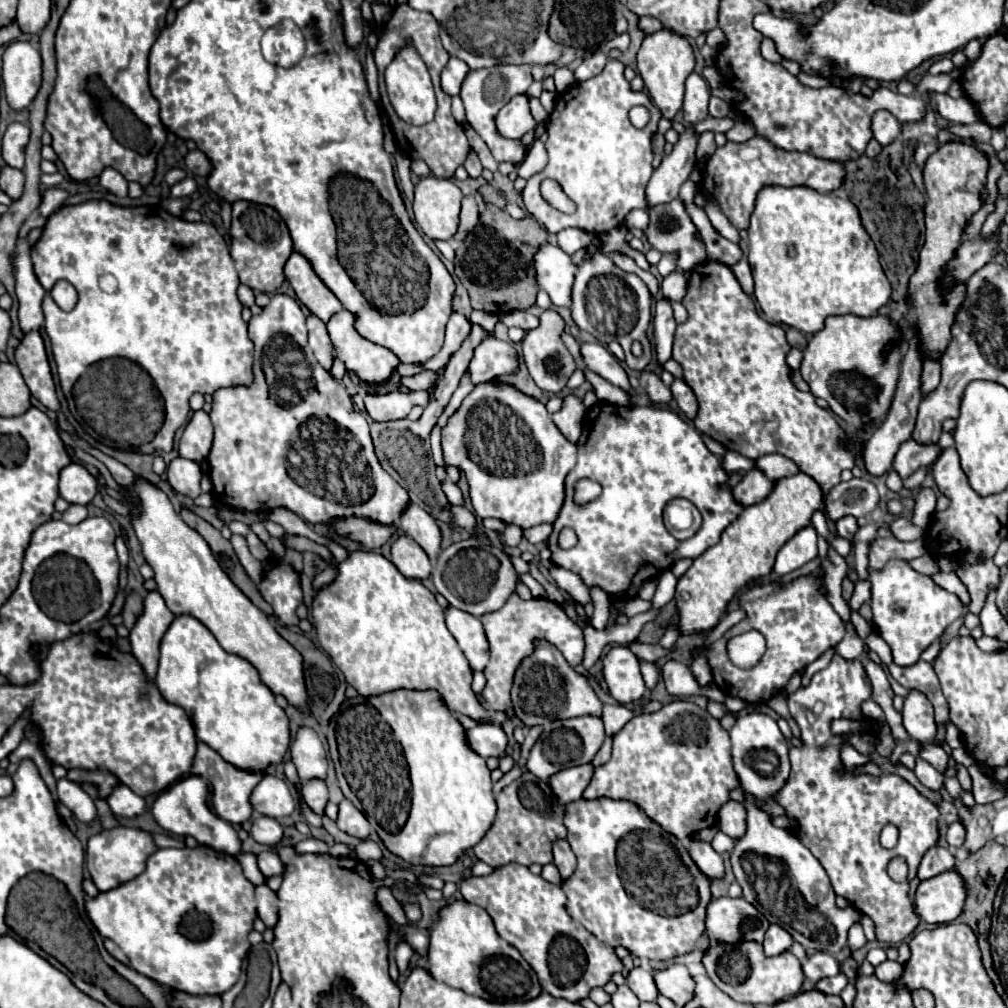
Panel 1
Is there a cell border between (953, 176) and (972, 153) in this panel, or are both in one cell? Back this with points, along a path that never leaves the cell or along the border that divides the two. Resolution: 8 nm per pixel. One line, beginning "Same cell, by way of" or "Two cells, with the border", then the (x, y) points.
Same cell, by way of (963, 169)

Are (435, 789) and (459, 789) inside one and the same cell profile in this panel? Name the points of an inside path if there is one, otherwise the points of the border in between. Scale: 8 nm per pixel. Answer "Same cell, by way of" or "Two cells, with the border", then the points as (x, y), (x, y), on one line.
Same cell, by way of (447, 789)

